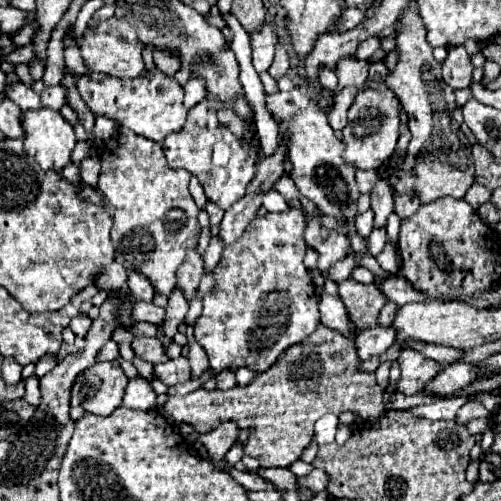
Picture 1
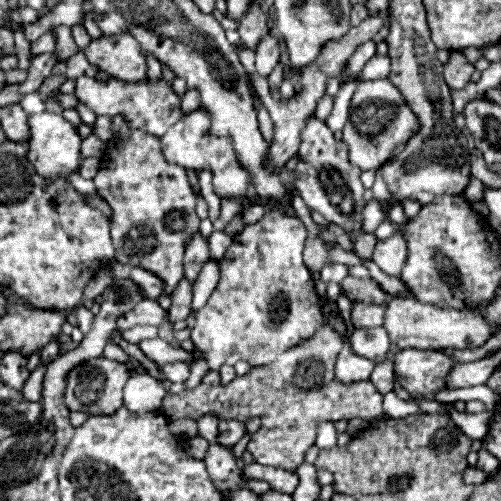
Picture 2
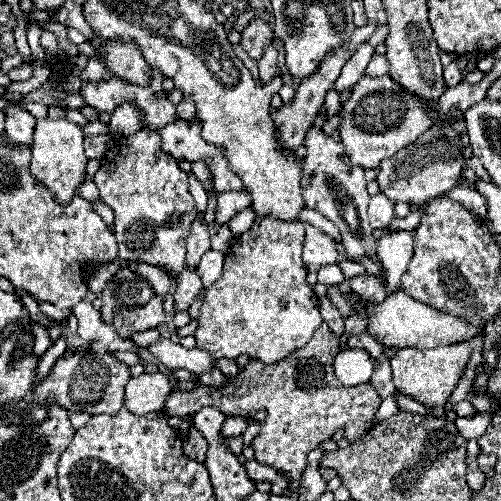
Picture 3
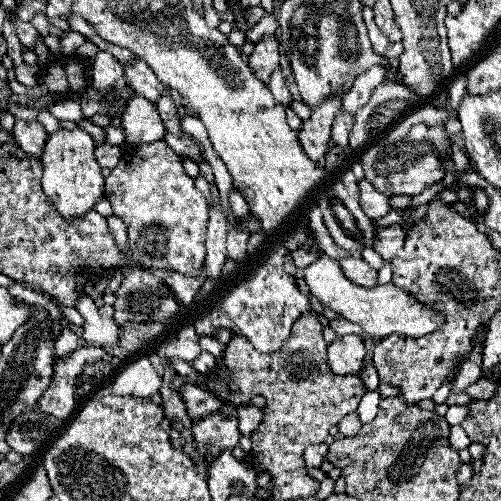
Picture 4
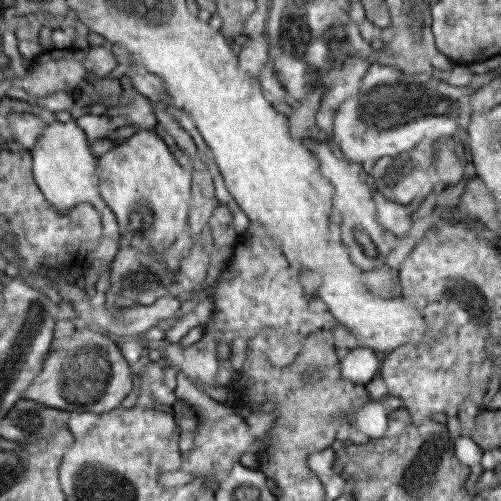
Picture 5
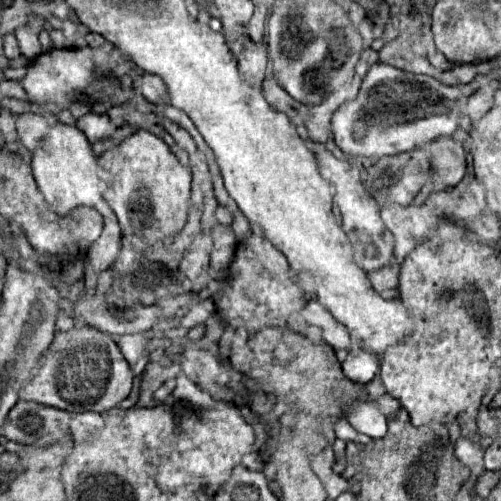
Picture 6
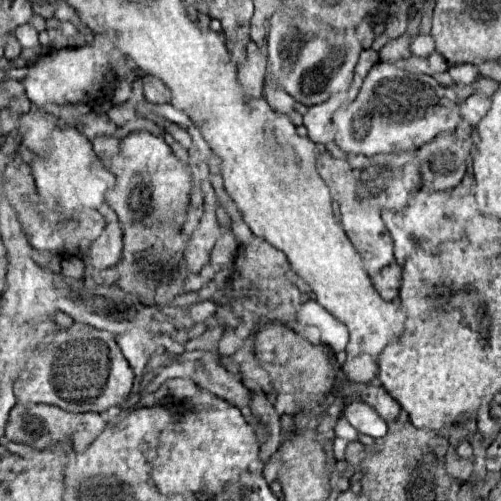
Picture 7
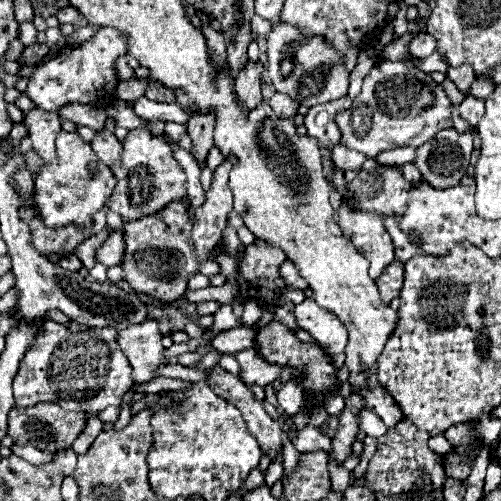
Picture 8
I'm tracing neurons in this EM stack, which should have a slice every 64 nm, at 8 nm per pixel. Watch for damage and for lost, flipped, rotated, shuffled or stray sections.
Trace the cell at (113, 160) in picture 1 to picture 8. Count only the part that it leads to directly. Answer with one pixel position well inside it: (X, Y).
(148, 176)

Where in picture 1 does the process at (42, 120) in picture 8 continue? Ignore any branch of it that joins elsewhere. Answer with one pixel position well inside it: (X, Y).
(7, 117)

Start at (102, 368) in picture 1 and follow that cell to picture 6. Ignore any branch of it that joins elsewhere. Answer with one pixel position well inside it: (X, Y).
(83, 371)

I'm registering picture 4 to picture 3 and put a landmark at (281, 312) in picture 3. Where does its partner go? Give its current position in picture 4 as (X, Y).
(262, 293)

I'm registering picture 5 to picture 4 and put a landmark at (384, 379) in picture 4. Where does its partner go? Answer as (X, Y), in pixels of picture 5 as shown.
(395, 390)

